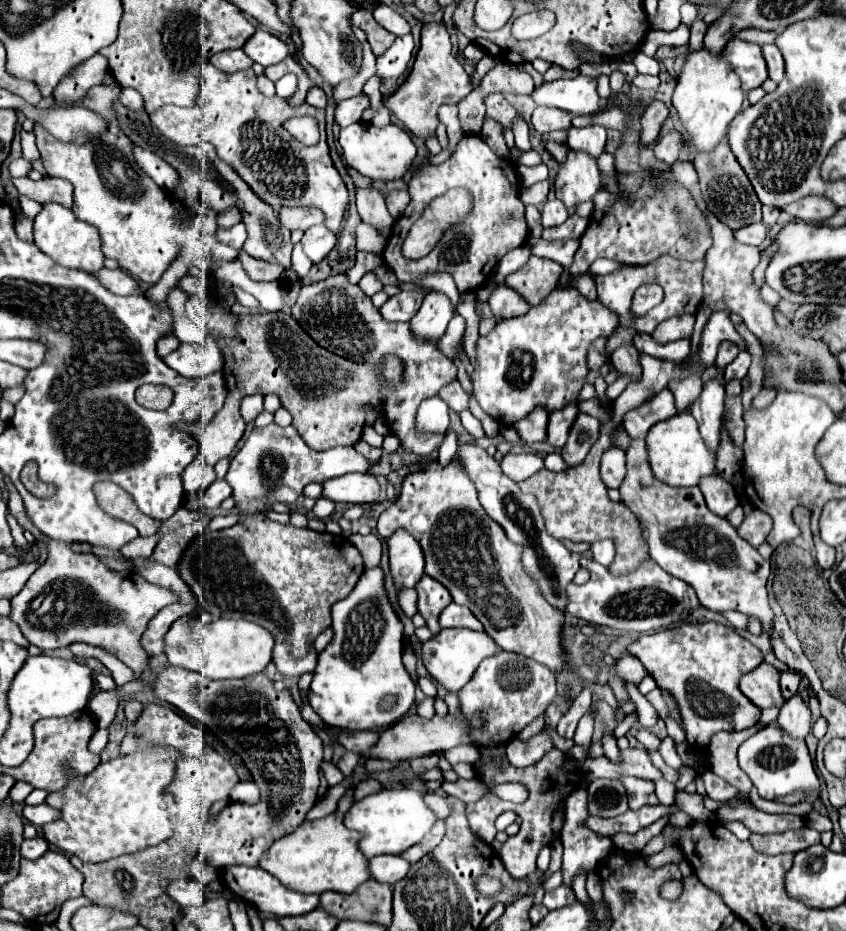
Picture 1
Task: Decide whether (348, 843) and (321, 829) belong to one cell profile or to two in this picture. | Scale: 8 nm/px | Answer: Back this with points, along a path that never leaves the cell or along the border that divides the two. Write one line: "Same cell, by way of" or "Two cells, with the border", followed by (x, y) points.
Same cell, by way of (335, 837)

